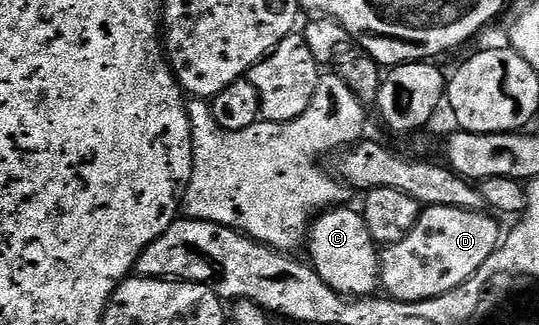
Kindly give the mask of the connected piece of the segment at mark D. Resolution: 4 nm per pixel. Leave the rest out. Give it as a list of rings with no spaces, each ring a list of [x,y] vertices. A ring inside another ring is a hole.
[[[425,206],[421,209],[421,216],[415,222],[411,234],[399,242],[382,247],[379,252],[379,284],[384,295],[391,300],[403,303],[421,303],[424,300],[435,299],[439,295],[455,290],[461,283],[469,279],[503,239],[503,229],[492,220],[492,215],[484,211],[472,212],[466,208],[452,208],[451,206]]]

